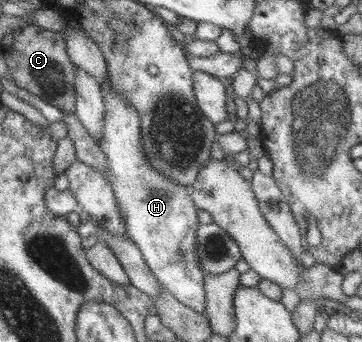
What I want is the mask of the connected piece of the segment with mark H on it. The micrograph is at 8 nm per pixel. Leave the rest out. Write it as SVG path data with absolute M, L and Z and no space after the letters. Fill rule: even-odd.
M102 86L103 119L98 149L106 159L104 179L110 183L124 233L143 258L146 267L160 287L176 302L202 313L204 310L204 280L196 257L194 235L199 222L196 207L189 198L188 188L176 184L150 166L142 150L140 120L130 102L126 102L110 86Z

